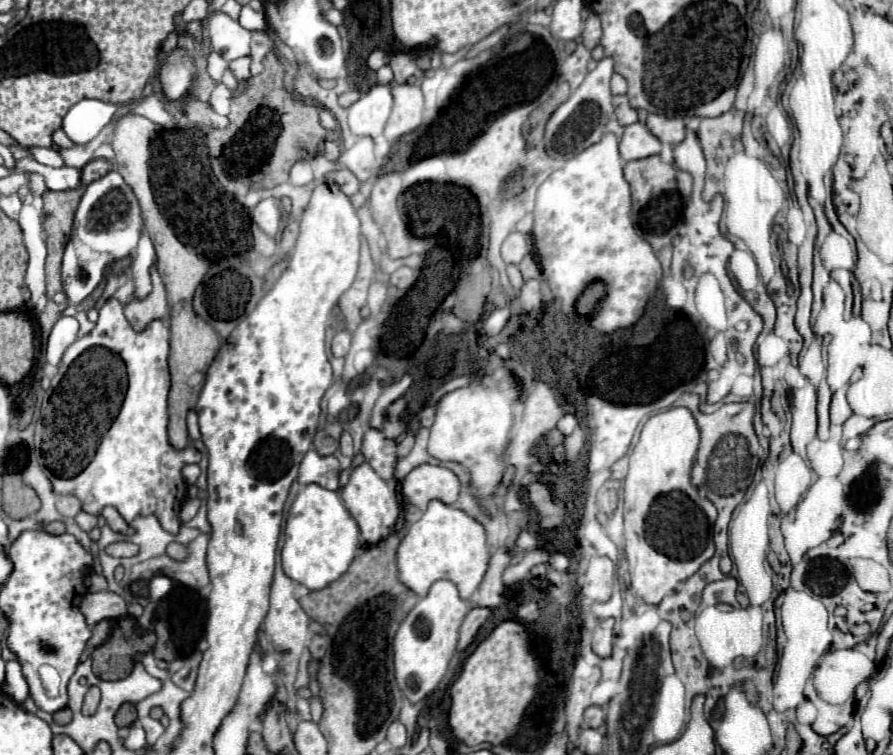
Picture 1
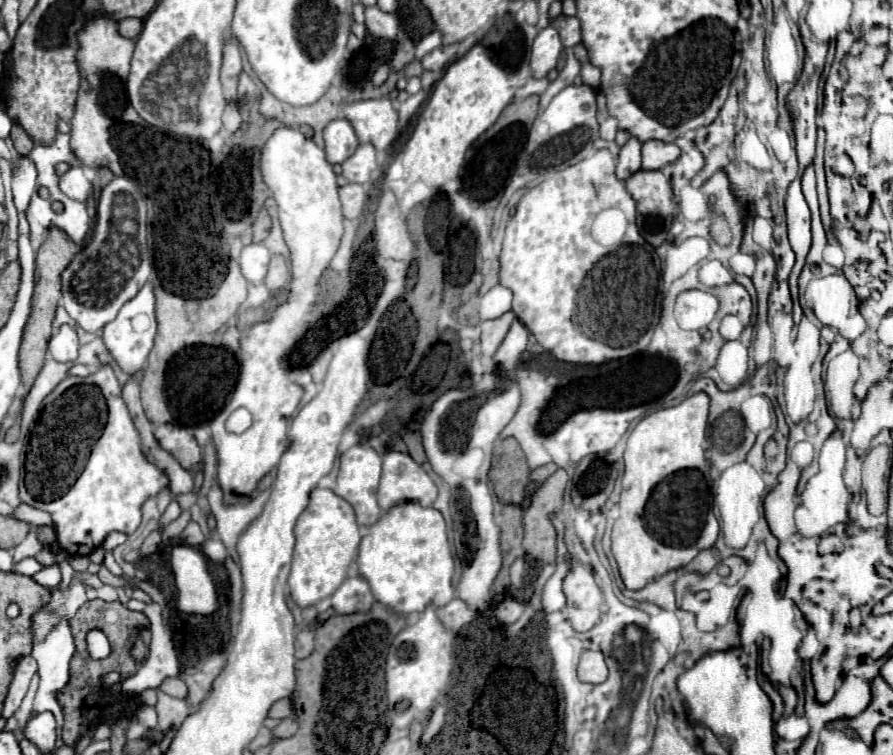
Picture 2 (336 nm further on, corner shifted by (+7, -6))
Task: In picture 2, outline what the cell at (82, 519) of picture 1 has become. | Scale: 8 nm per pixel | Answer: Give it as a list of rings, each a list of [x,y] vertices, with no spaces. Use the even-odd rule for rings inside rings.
[[[21,503],[21,505],[11,513],[11,517],[19,519],[19,521],[25,521],[25,523],[29,523],[29,525],[37,525],[37,527],[39,527],[39,525],[53,525],[49,513],[45,513],[45,511],[41,511],[41,509],[35,509],[35,507],[29,507],[29,505],[25,505],[25,503]]]

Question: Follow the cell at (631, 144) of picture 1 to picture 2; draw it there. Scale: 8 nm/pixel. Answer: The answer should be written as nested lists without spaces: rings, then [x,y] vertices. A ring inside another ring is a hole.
[[[631,137],[619,153],[619,161],[617,161],[617,179],[625,181],[629,179],[633,173],[637,173],[641,169],[641,143],[639,139]]]

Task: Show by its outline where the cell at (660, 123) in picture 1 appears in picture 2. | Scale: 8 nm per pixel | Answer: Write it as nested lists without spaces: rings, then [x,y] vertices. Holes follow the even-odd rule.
[[[647,141],[643,143],[643,161],[641,167],[647,171],[663,169],[665,165],[673,163],[679,157],[679,147],[675,143],[663,141]]]

